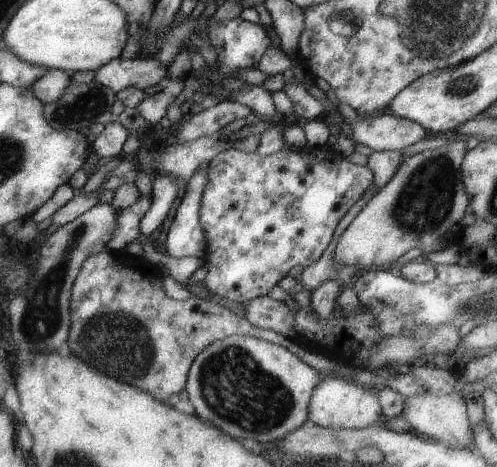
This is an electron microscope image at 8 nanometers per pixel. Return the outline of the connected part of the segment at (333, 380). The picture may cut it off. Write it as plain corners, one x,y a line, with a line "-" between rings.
323,376
322,382
314,388
308,402
308,418
318,426
334,430
363,429
384,423
382,406
373,390
338,376

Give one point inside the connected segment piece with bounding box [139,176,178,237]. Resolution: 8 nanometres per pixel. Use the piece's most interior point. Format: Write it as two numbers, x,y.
165,190

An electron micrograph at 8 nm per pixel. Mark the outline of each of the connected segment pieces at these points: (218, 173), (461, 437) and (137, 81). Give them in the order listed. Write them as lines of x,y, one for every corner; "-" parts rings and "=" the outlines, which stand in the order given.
232,146
218,153
216,158
212,158
208,165
208,186
204,188
204,192
202,193
199,210
200,220
208,240
208,248
204,256
204,269
208,271
205,278
206,288
218,294
218,296
230,298
234,302
244,303
256,297
266,296
280,280
288,276
288,272
290,272
293,266
300,264
300,266
306,268
313,262
318,262
320,256
324,254
324,251
328,248
330,242
332,242
338,223
344,218
346,212
362,198
364,192
366,192
373,182
373,172
368,166
356,165
346,159
344,155
335,149
326,152
326,149
318,147
299,150
298,152
288,150
288,148
284,147
270,156
260,156
255,152
251,153
233,149
=
461,393
446,396
428,396
428,394
407,396
404,400
403,415
406,422
416,430
417,434
432,436
432,438
444,442
450,448
458,448
458,450
462,450
462,448
474,449
469,407
=
115,58
95,71
95,80
111,88
116,94
126,88
142,90
164,84
168,78
168,66
160,60
141,58

